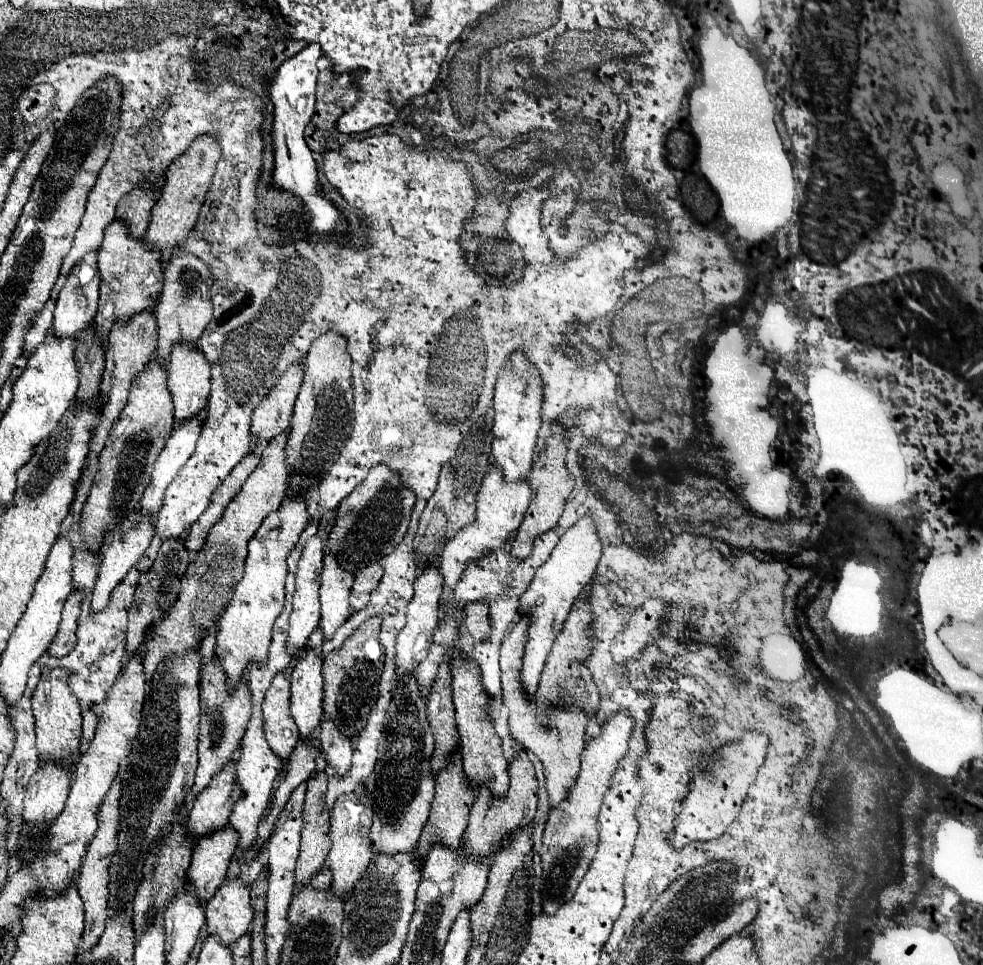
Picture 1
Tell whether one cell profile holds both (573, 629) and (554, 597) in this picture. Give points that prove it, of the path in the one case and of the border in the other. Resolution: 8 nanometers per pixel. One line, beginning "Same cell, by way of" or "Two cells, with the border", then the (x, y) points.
Two cells, with the border (535, 695), (546, 658), (552, 649), (552, 644), (556, 641), (556, 636), (564, 627), (564, 622), (576, 598), (580, 596), (584, 588), (591, 585)

